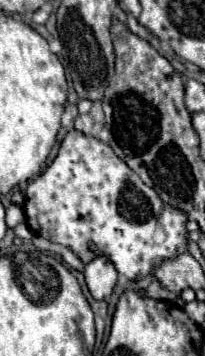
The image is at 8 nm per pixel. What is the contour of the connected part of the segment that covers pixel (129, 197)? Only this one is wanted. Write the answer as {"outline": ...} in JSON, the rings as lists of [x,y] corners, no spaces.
{"outline":[[[70,130],[66,134],[54,162],[32,184],[28,184],[24,214],[28,228],[34,234],[42,234],[46,240],[70,248],[84,264],[96,258],[96,254],[88,248],[88,244],[94,242],[100,248],[100,254],[110,260],[118,274],[124,274],[128,280],[138,280],[142,274],[142,256],[146,254],[146,248],[150,248],[148,254],[164,254],[164,260],[172,260],[186,250],[186,230],[182,226],[186,216],[180,210],[174,214],[160,200],[160,196],[150,186],[146,186],[124,160],[114,154],[108,144],[78,130]]]}

